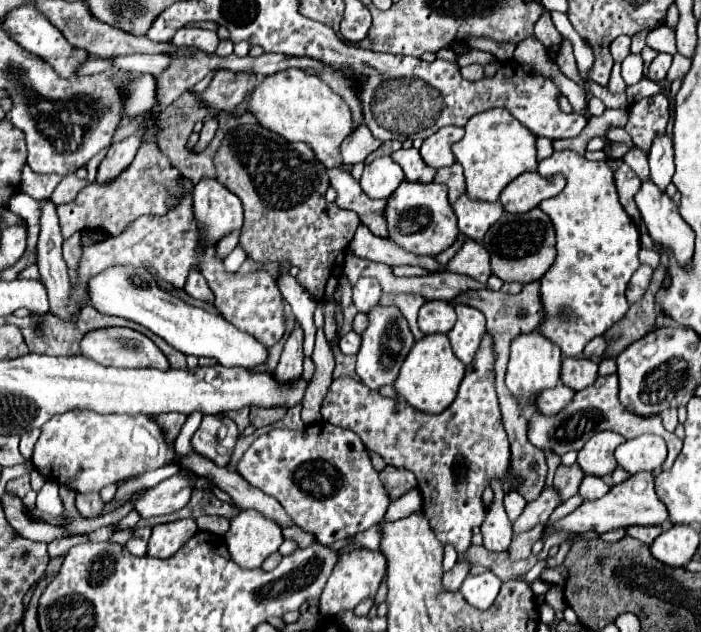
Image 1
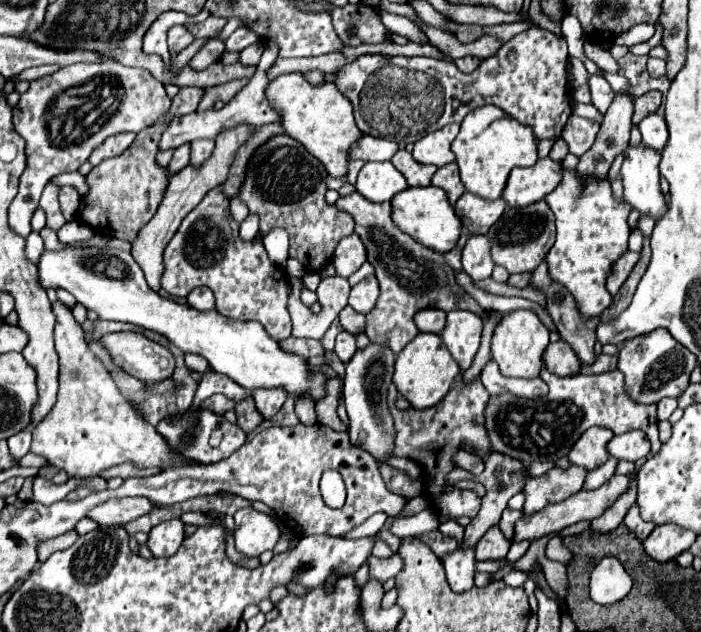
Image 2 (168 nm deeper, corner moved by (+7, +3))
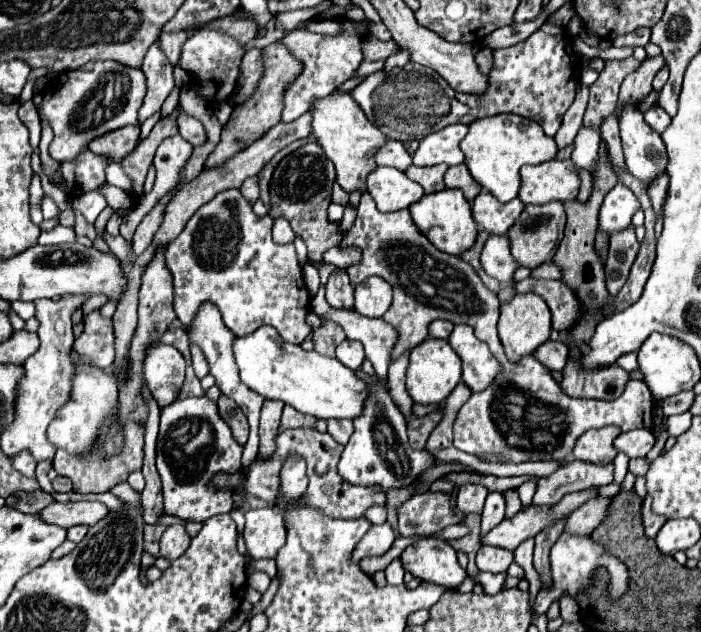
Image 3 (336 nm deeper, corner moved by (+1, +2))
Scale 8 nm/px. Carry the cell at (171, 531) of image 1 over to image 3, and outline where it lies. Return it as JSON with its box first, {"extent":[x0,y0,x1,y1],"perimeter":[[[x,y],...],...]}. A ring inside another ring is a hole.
{"extent":[160,524,190,562],"perimeter":[[[180,524],[168,526],[160,540],[160,556],[172,562],[178,556],[182,556],[188,546],[190,546],[190,536],[186,534],[184,526],[180,526]]]}

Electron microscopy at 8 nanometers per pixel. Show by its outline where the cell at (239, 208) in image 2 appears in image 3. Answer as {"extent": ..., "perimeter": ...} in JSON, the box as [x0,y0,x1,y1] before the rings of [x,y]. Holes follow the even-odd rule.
{"extent":[240,176,258,204],"perimeter":[[[254,176],[254,178],[248,178],[248,180],[242,184],[240,192],[246,194],[246,198],[254,204],[254,202],[258,200],[258,184],[256,184],[256,176]]]}

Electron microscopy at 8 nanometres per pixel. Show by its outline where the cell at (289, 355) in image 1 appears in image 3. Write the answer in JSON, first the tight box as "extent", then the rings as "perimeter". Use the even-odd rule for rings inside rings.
{"extent":[260,400,282,458],"perimeter":[[[264,400],[262,412],[260,412],[260,458],[268,458],[274,452],[274,436],[278,434],[280,416],[282,416],[282,402]]]}

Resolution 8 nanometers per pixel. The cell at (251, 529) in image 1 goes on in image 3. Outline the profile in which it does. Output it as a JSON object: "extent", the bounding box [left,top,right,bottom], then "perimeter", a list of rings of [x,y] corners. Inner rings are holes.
{"extent":[244,508,286,558],"perimeter":[[[278,508],[248,510],[244,526],[244,540],[248,554],[258,558],[276,558],[278,550],[286,544],[286,524],[284,514]]]}

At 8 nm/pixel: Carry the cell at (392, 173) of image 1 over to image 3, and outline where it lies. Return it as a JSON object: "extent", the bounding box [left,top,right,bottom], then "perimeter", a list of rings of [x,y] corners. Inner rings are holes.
{"extent":[366,166,424,212],"perimeter":[[[378,166],[368,176],[366,186],[380,212],[394,212],[408,208],[424,194],[418,182],[406,178],[404,172],[390,166]]]}

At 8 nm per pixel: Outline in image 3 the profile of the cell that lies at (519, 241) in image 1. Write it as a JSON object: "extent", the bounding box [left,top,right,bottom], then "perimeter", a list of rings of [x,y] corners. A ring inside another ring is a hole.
{"extent":[508,202,566,268],"perimeter":[[[548,202],[542,206],[526,206],[522,210],[522,216],[514,222],[514,226],[508,230],[510,240],[510,252],[514,260],[524,268],[536,268],[544,262],[552,262],[554,252],[562,240],[562,232],[566,226],[566,214],[562,202]]]}

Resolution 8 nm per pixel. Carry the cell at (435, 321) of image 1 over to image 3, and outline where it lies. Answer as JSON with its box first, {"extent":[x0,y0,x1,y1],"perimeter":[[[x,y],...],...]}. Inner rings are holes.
{"extent":[430,320,454,338],"perimeter":[[[434,320],[432,324],[430,324],[430,336],[432,338],[448,338],[450,336],[450,332],[452,332],[452,326],[454,324],[450,324],[448,320]]]}

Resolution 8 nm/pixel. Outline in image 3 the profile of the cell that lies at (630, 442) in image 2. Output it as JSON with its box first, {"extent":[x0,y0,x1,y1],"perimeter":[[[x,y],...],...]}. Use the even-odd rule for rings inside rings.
{"extent":[614,430,656,458],"perimeter":[[[630,430],[622,432],[614,440],[614,448],[618,452],[624,452],[628,458],[644,458],[652,450],[654,442],[656,438],[650,430]]]}

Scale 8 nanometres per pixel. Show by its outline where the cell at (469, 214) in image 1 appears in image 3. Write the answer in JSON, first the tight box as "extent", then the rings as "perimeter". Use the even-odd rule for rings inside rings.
{"extent":[472,190,524,234],"perimeter":[[[484,190],[472,202],[472,214],[476,224],[490,234],[506,234],[514,220],[520,216],[522,208],[524,204],[518,198],[502,204]]]}

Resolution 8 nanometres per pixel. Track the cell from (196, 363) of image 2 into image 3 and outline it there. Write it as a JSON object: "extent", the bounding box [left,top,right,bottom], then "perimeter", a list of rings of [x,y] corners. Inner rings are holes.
{"extent":[190,346,208,378],"perimeter":[[[190,346],[190,352],[192,352],[192,366],[194,366],[194,372],[198,378],[204,378],[208,374],[208,362],[202,354],[202,350],[198,346]]]}

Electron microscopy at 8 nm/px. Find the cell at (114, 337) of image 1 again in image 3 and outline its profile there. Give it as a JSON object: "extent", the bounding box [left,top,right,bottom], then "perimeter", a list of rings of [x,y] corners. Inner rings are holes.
{"extent":[144,344,186,408],"perimeter":[[[152,344],[150,350],[146,350],[144,360],[144,380],[152,396],[158,400],[160,408],[168,406],[176,400],[182,382],[184,382],[184,368],[186,362],[182,354],[168,344]]]}

